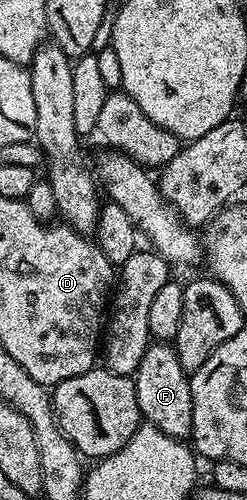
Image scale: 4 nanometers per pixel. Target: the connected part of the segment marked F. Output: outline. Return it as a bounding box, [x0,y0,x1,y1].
[134,342,193,441]

